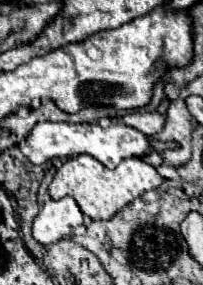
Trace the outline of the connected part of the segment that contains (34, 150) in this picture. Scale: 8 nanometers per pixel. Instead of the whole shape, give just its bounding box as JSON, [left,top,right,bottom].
[22,123,176,169]

